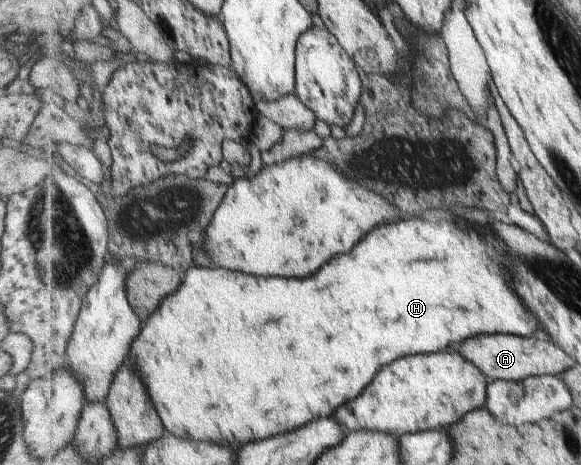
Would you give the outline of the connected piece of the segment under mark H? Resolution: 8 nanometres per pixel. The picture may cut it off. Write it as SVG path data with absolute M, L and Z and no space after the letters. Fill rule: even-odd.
M409 220L399 224L381 226L369 234L357 248L353 248L351 254L337 256L333 264L327 264L317 276L309 280L289 280L289 278L257 278L247 276L239 272L221 270L220 267L201 266L191 268L182 280L181 289L177 290L165 305L143 322L144 328L140 336L137 336L132 345L132 353L128 362L133 362L133 368L145 382L153 404L163 420L167 424L167 430L177 438L191 438L191 440L207 440L223 446L235 446L245 442L257 442L265 438L275 438L279 434L293 432L301 426L307 426L319 418L329 418L341 404L358 398L359 394L373 382L373 378L379 374L379 370L397 358L411 356L411 354L425 354L425 352L445 352L445 348L451 348L453 344L459 344L467 338L479 336L479 334L495 335L499 332L509 335L533 337L536 330L540 330L541 324L535 318L535 314L527 312L527 308L521 304L521 300L515 296L515 292L507 284L507 268L509 258L505 244L497 240L491 232L489 236L479 236L475 230L463 230L451 220L443 220L441 224L429 224L427 220Z

